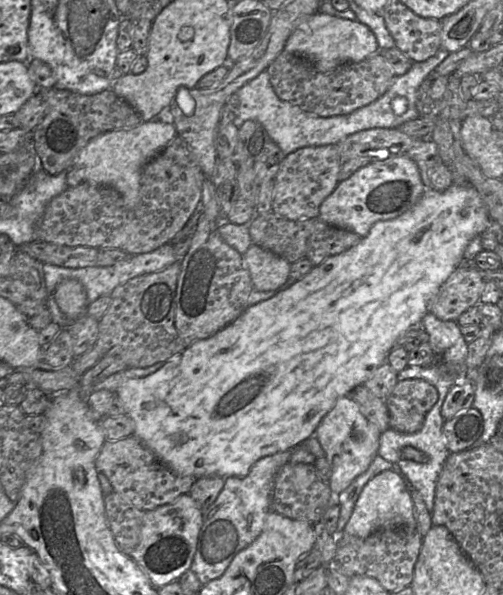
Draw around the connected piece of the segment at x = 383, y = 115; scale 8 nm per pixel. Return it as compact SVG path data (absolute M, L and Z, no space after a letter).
M441 49L423 62L414 62L411 69L398 76L389 90L373 103L359 108L350 114L320 117L301 109L299 106L281 100L274 91L267 70L244 84L237 92L240 104L237 110L239 122L255 120L263 125L270 138L285 155L303 147L338 144L348 136L373 128L398 128L407 121L420 117L417 107L417 94L426 77L442 63L450 53Z

